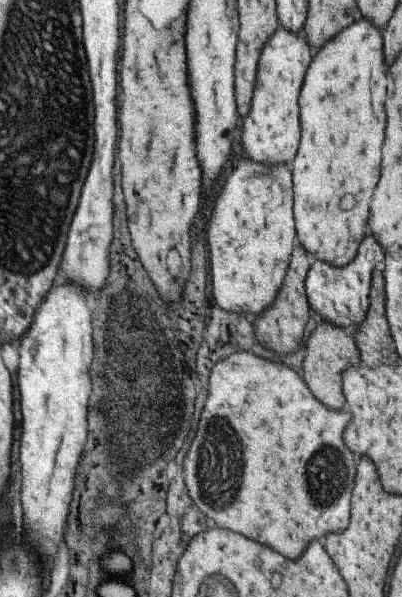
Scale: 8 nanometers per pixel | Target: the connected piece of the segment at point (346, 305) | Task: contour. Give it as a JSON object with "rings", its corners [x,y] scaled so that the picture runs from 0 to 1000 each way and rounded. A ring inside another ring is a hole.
{"rings":[[[905,399],[891,425],[858,446],[828,447],[808,439],[781,439],[759,459],[759,494],[774,526],[786,536],[828,543],[876,556],[910,534],[918,514],[923,456],[955,429],[925,399]]]}

